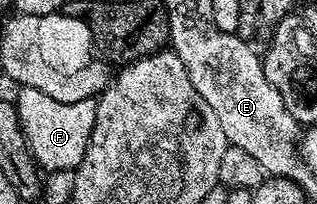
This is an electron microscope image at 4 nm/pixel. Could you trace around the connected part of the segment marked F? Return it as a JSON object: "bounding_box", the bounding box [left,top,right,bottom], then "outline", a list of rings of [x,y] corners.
{"bounding_box":[16,86,97,172],"outline":[[[22,86],[19,91],[16,97],[19,124],[34,161],[46,172],[74,170],[90,143],[97,101],[89,98],[76,100],[76,104],[60,104],[60,100],[52,100],[52,96],[44,96],[44,92],[36,92],[36,88],[31,86]]]}

